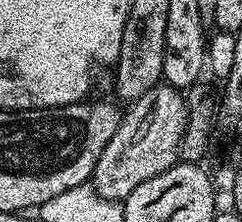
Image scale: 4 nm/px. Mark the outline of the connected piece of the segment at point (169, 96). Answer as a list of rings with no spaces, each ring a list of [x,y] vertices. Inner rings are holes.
[[[160,83],[134,101],[128,113],[126,110],[122,114],[113,139],[105,143],[105,151],[101,151],[101,159],[97,159],[95,164],[93,184],[102,197],[122,202],[133,187],[141,187],[145,179],[161,175],[161,171],[180,160],[183,132],[187,126],[187,108],[183,98],[180,90]]]

